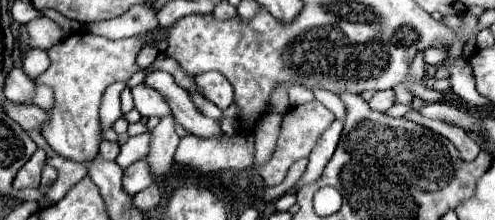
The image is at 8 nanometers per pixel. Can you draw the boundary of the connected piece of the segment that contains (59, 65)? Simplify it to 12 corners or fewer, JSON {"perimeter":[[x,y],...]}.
{"perimeter":[[80,31],[46,51],[54,89],[40,133],[80,163],[98,155],[100,99],[138,71],[150,33]]}

